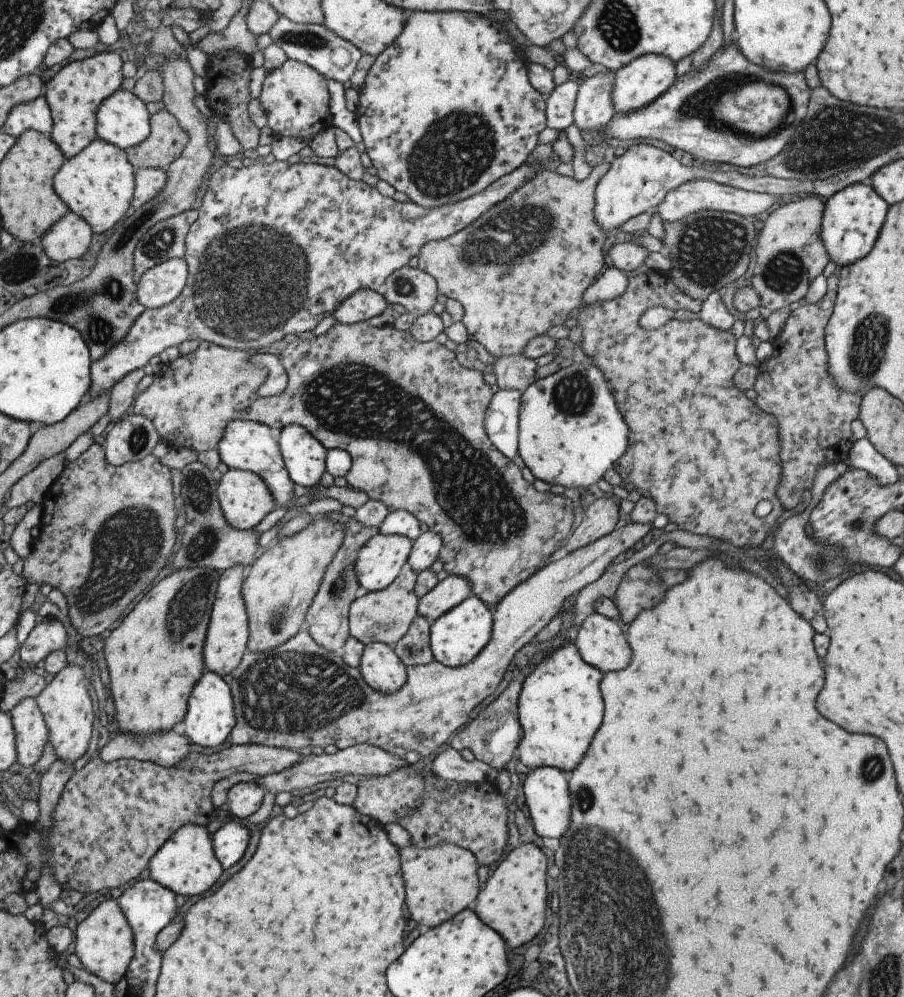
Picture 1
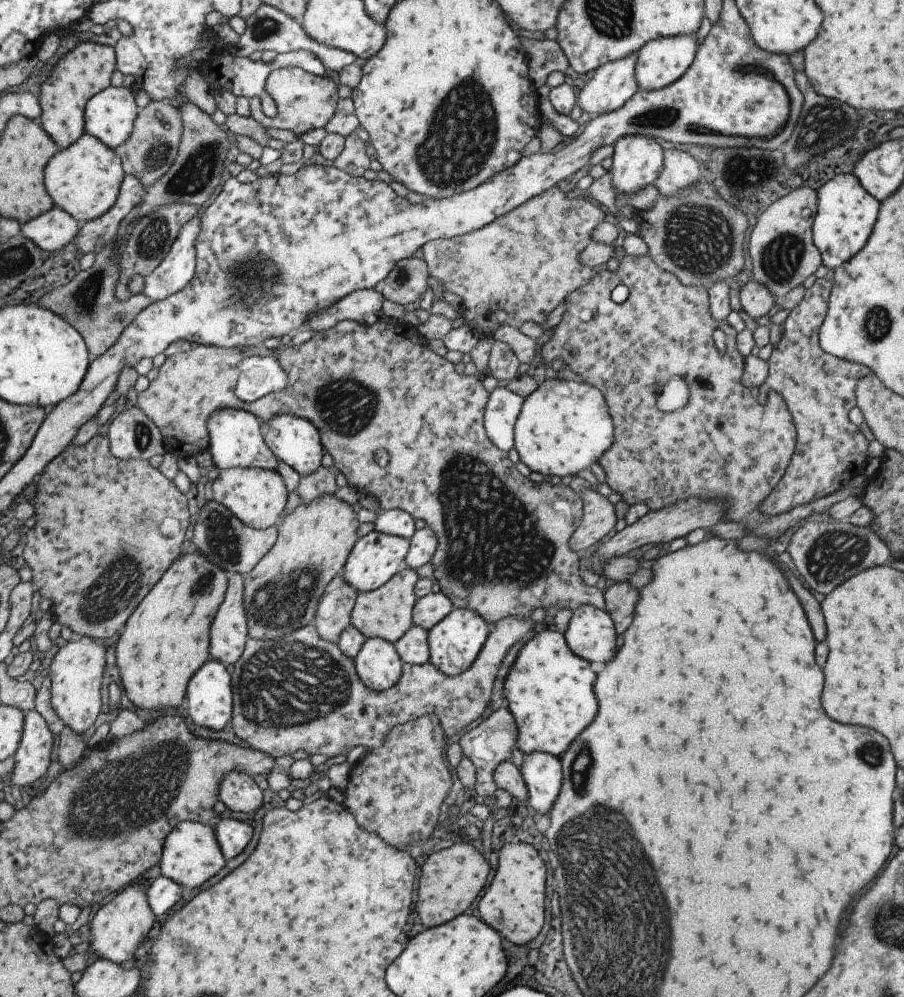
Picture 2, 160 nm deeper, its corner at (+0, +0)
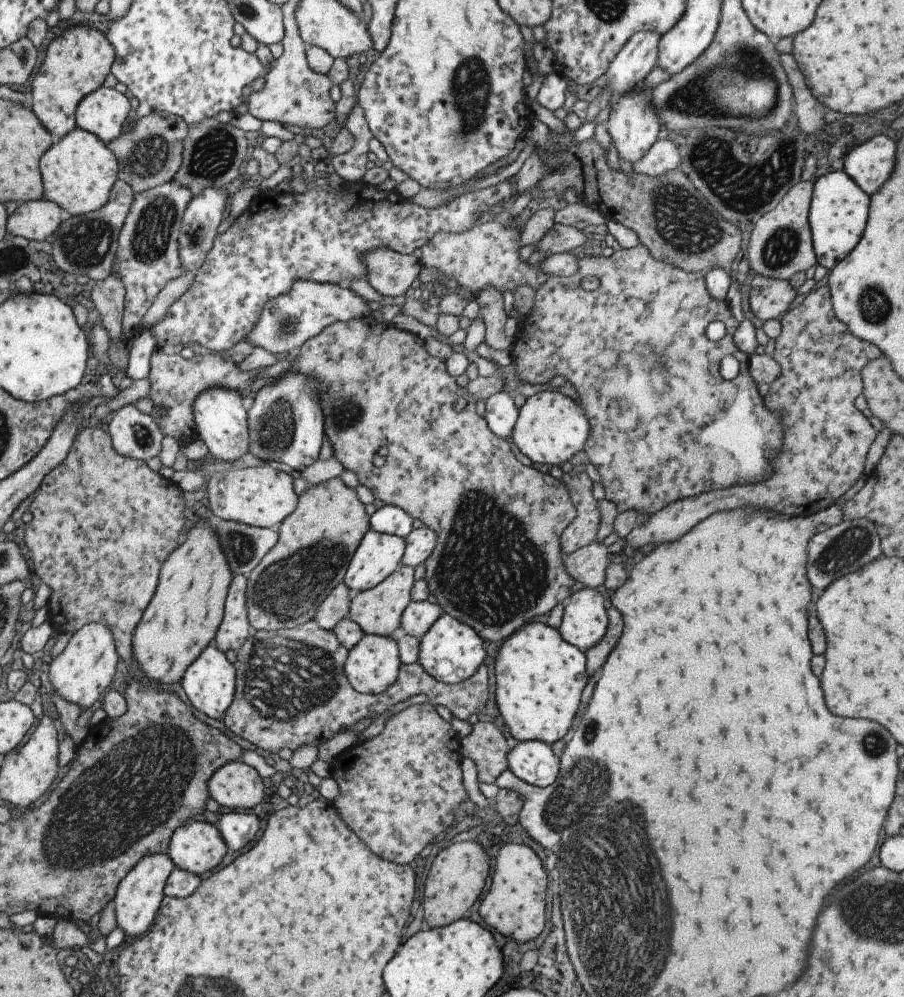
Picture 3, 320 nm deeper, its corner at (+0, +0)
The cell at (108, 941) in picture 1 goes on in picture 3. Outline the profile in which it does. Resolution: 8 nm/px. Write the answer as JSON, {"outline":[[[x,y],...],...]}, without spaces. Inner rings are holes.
{"outline":[[[167,851],[148,854],[142,856],[119,881],[112,901],[114,902],[116,927],[121,928],[125,936],[138,937],[151,926],[162,899],[165,881],[174,868]]]}

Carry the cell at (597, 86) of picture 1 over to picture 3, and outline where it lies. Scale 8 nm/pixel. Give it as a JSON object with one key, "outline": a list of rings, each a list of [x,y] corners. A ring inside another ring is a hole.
{"outline":[[[656,30],[634,32],[604,72],[607,83],[602,90],[605,89],[610,92],[610,96],[616,97],[641,82],[657,64],[660,38],[661,35]]]}

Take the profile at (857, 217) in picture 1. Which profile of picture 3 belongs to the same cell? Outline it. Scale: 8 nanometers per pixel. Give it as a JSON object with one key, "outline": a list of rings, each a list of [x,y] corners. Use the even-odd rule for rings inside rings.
{"outline":[[[842,170],[824,174],[814,180],[808,208],[808,225],[815,264],[832,269],[858,243],[867,218],[867,196]]]}

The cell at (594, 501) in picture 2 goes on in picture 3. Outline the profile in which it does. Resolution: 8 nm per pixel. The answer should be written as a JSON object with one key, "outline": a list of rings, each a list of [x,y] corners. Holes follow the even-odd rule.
{"outline":[[[584,472],[573,474],[565,486],[576,515],[559,534],[558,545],[561,553],[569,554],[595,542],[600,516],[591,495],[591,480]]]}

